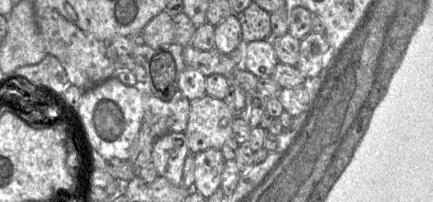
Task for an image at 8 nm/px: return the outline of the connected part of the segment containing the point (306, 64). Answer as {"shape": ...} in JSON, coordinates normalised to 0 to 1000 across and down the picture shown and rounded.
{"shape":[[[716,163],[693,203],[693,277],[679,327],[707,386],[744,381],[774,262],[751,168]]]}

